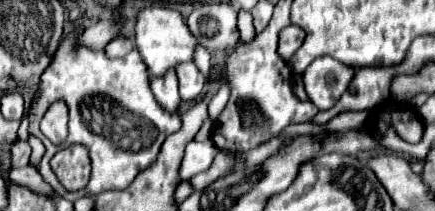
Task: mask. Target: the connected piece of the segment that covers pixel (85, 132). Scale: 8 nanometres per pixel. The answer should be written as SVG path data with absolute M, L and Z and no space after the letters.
M75 35L65 39L57 49L55 59L41 75L37 103L29 113L29 131L47 147L43 161L49 161L55 155L55 145L39 131L39 121L53 101L65 101L69 107L69 137L63 141L63 147L87 147L93 167L91 179L97 193L107 189L125 189L155 161L165 137L179 131L181 117L179 113L163 111L151 95L147 85L147 67L137 51L123 59L107 59L103 51L95 53L85 47L71 51L75 41Z

